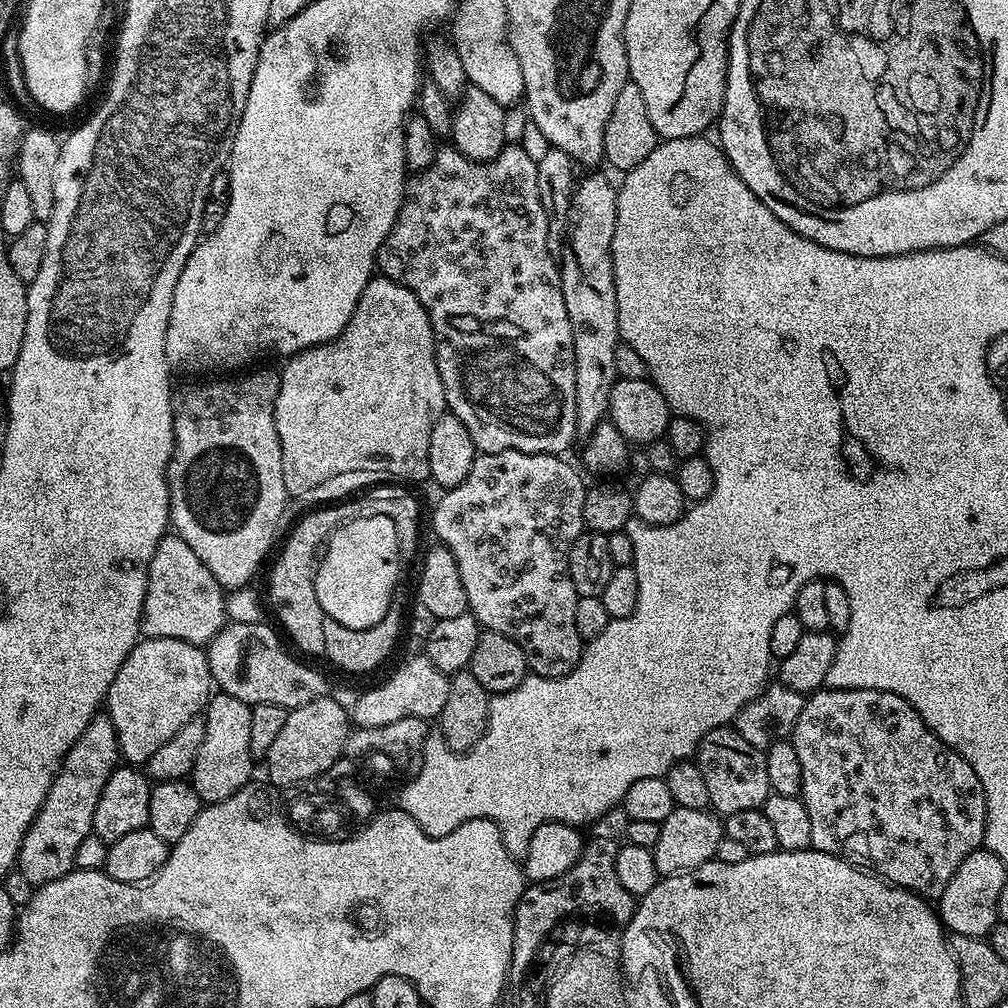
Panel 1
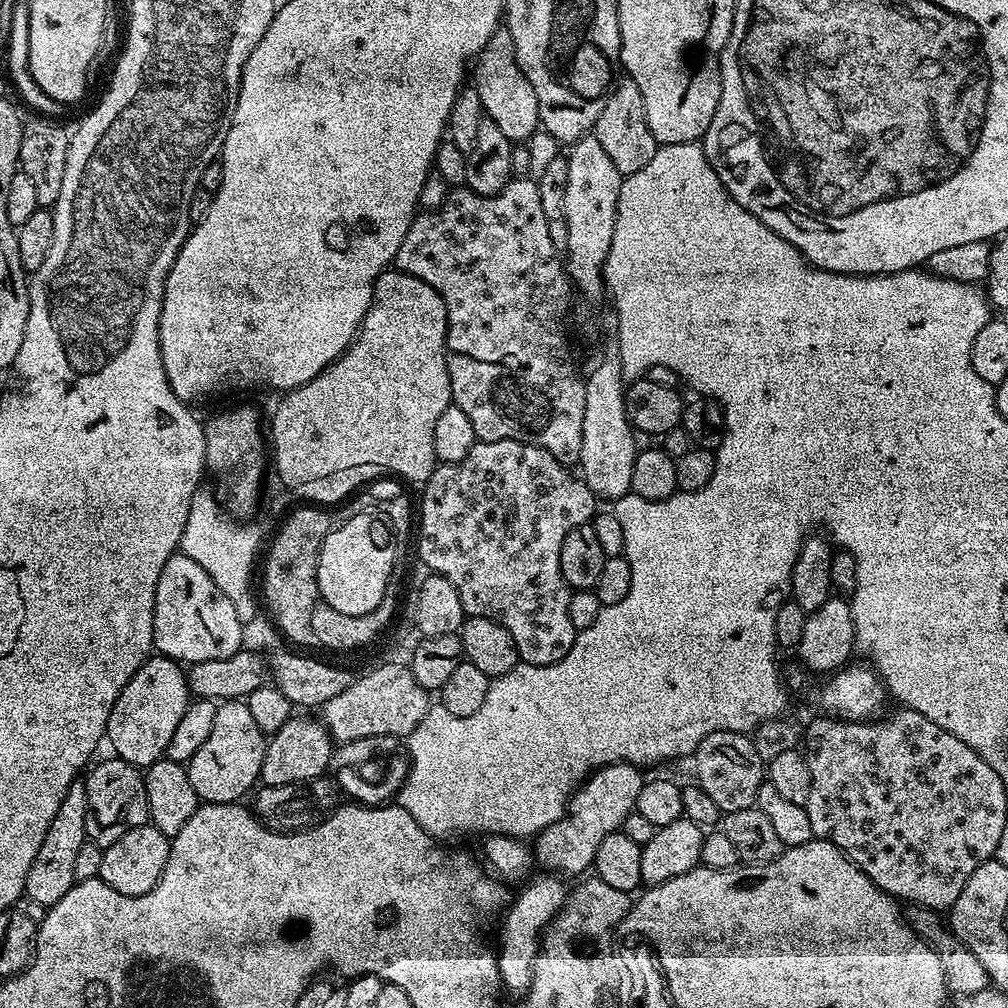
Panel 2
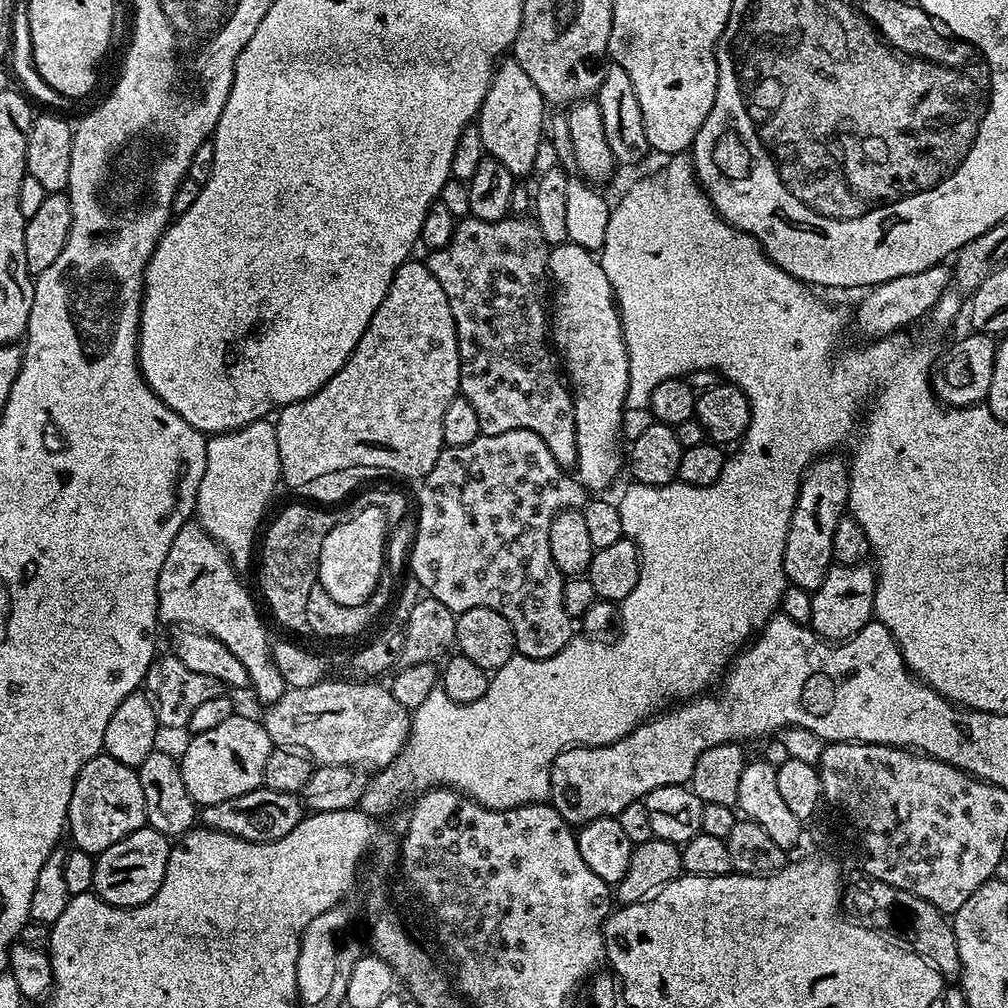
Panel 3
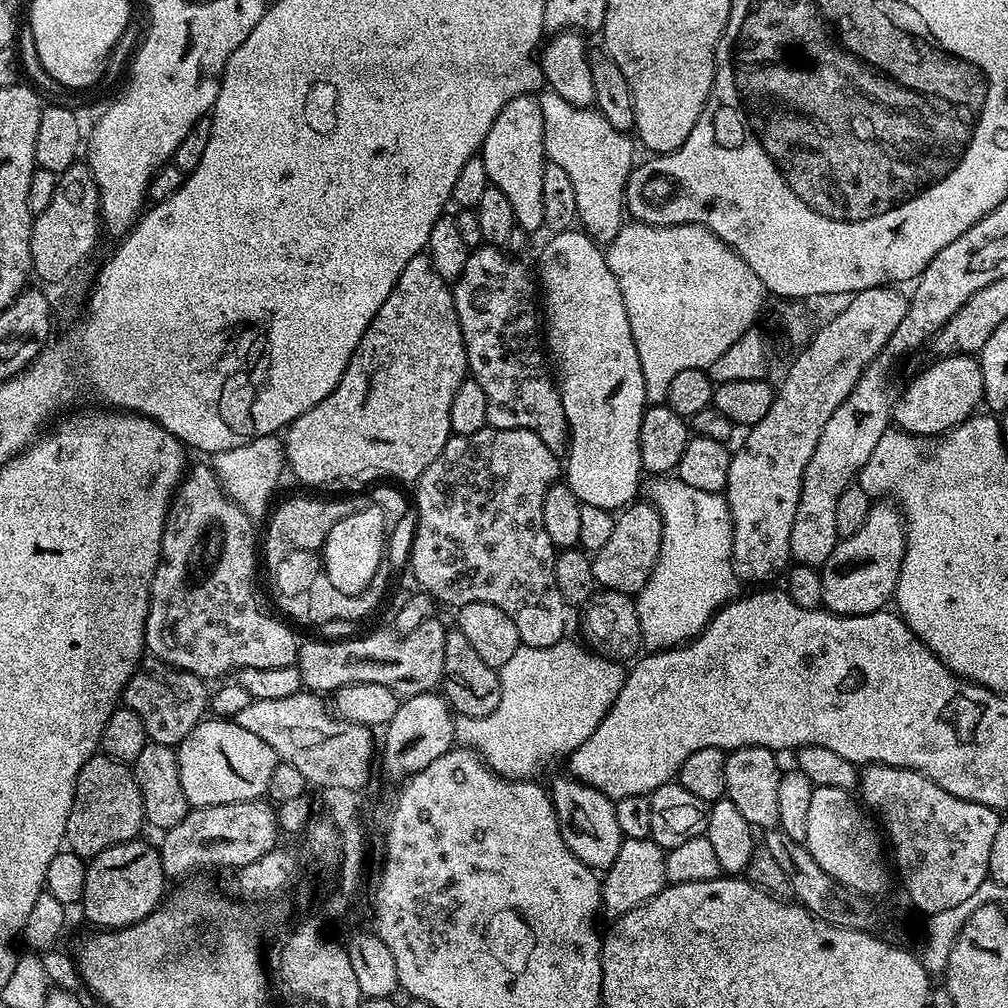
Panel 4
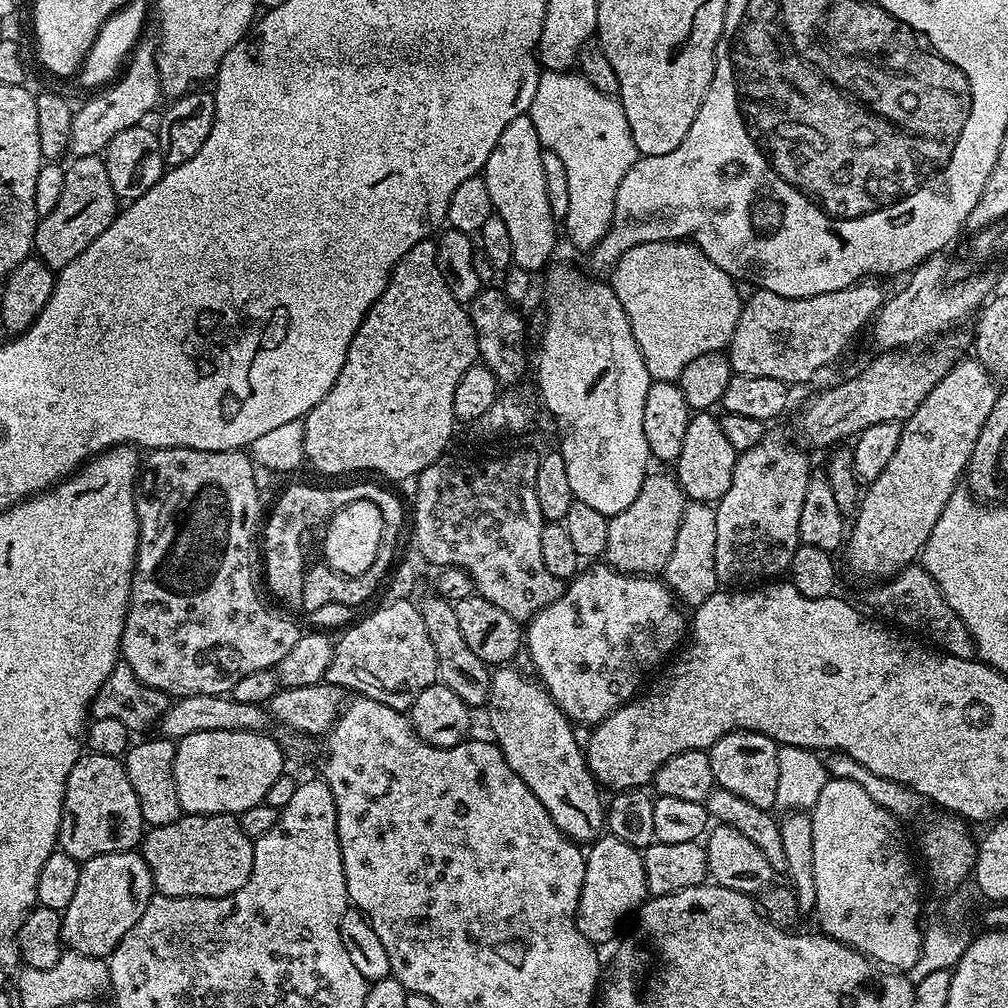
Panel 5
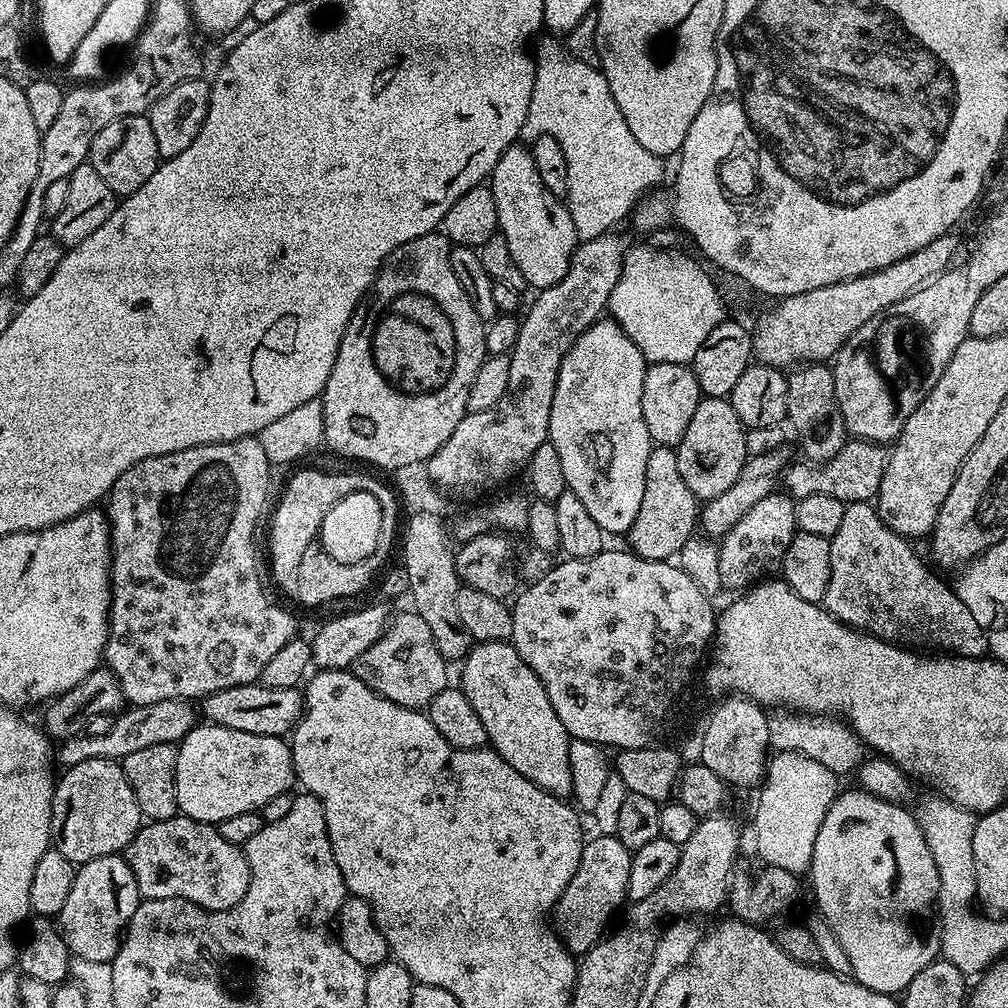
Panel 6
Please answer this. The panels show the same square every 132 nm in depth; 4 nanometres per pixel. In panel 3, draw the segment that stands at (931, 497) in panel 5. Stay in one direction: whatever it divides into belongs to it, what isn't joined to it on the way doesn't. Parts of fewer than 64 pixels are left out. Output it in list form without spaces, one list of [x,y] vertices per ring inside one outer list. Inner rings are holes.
[[[871,563],[863,564],[836,564],[829,568],[822,586],[812,593],[812,618],[810,627],[817,632],[823,640],[839,642],[851,640],[858,630],[862,630],[874,620],[874,598],[876,597],[876,573]]]

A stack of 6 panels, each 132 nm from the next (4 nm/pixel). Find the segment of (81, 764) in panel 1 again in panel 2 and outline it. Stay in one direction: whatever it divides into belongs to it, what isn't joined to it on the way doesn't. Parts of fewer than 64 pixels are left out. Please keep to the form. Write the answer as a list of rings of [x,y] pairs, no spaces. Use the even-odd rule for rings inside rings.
[[[83,783],[71,784],[66,790],[66,798],[62,798],[62,806],[58,806],[58,814],[50,822],[50,830],[46,830],[46,838],[42,838],[42,846],[38,854],[34,854],[34,862],[30,865],[30,874],[26,874],[24,895],[34,898],[34,902],[42,902],[42,906],[52,908],[58,898],[66,895],[76,883],[74,862],[78,859],[78,850],[86,842],[86,790]]]

